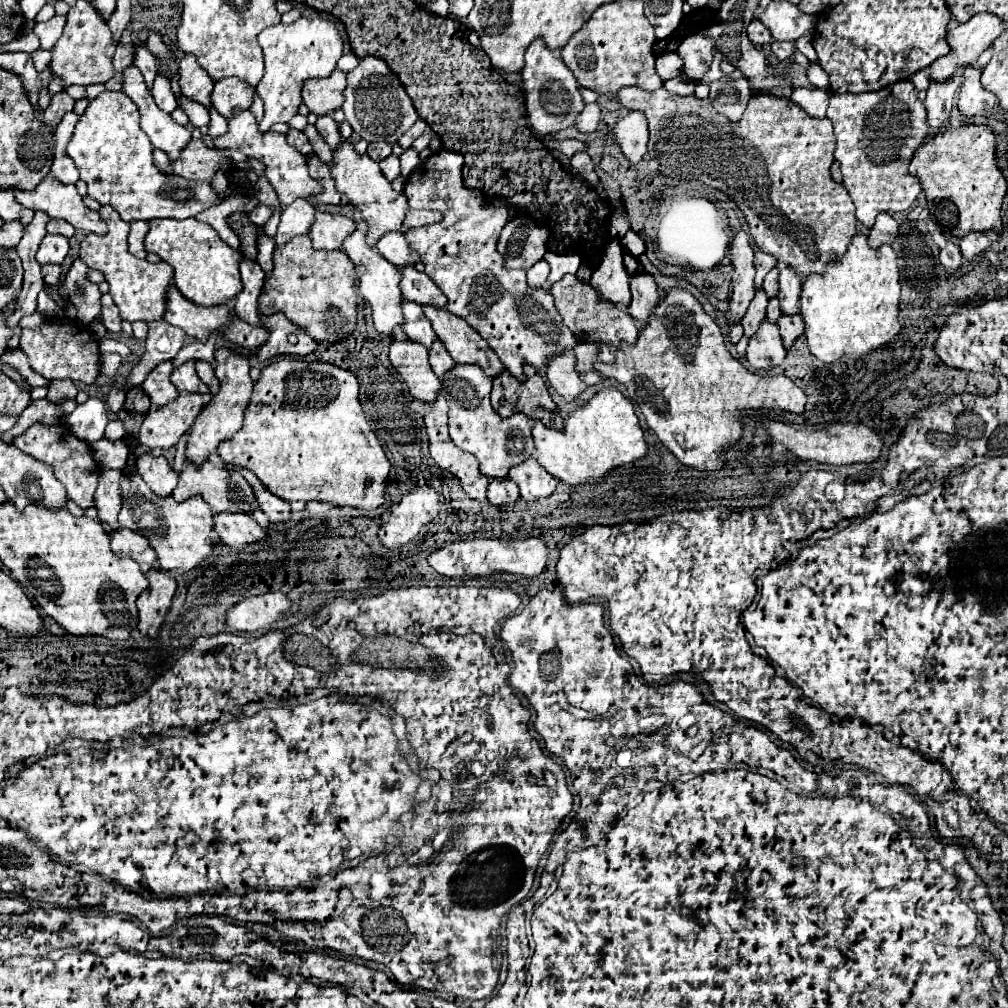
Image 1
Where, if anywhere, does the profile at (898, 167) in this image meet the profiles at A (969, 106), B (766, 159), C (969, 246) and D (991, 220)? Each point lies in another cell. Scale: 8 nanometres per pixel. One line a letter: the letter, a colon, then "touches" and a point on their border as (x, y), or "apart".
A: apart
B: touches (834, 135)
C: apart
D: touches (910, 170)

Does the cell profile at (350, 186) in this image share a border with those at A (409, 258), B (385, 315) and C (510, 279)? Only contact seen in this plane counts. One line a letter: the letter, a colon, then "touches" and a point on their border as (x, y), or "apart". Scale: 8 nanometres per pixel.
A: touches (387, 233)
B: touches (366, 233)
C: touches (422, 209)

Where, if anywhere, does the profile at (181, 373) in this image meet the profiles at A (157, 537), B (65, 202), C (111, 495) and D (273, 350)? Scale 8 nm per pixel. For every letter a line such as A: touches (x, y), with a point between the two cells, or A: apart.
A: apart
B: apart
C: apart
D: apart

